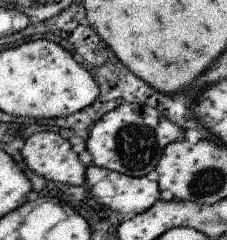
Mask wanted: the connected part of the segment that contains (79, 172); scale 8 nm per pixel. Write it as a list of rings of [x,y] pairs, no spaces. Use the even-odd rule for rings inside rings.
[[[52,131],[32,133],[25,139],[21,155],[27,167],[55,183],[85,185],[87,166],[79,161],[69,141]]]

